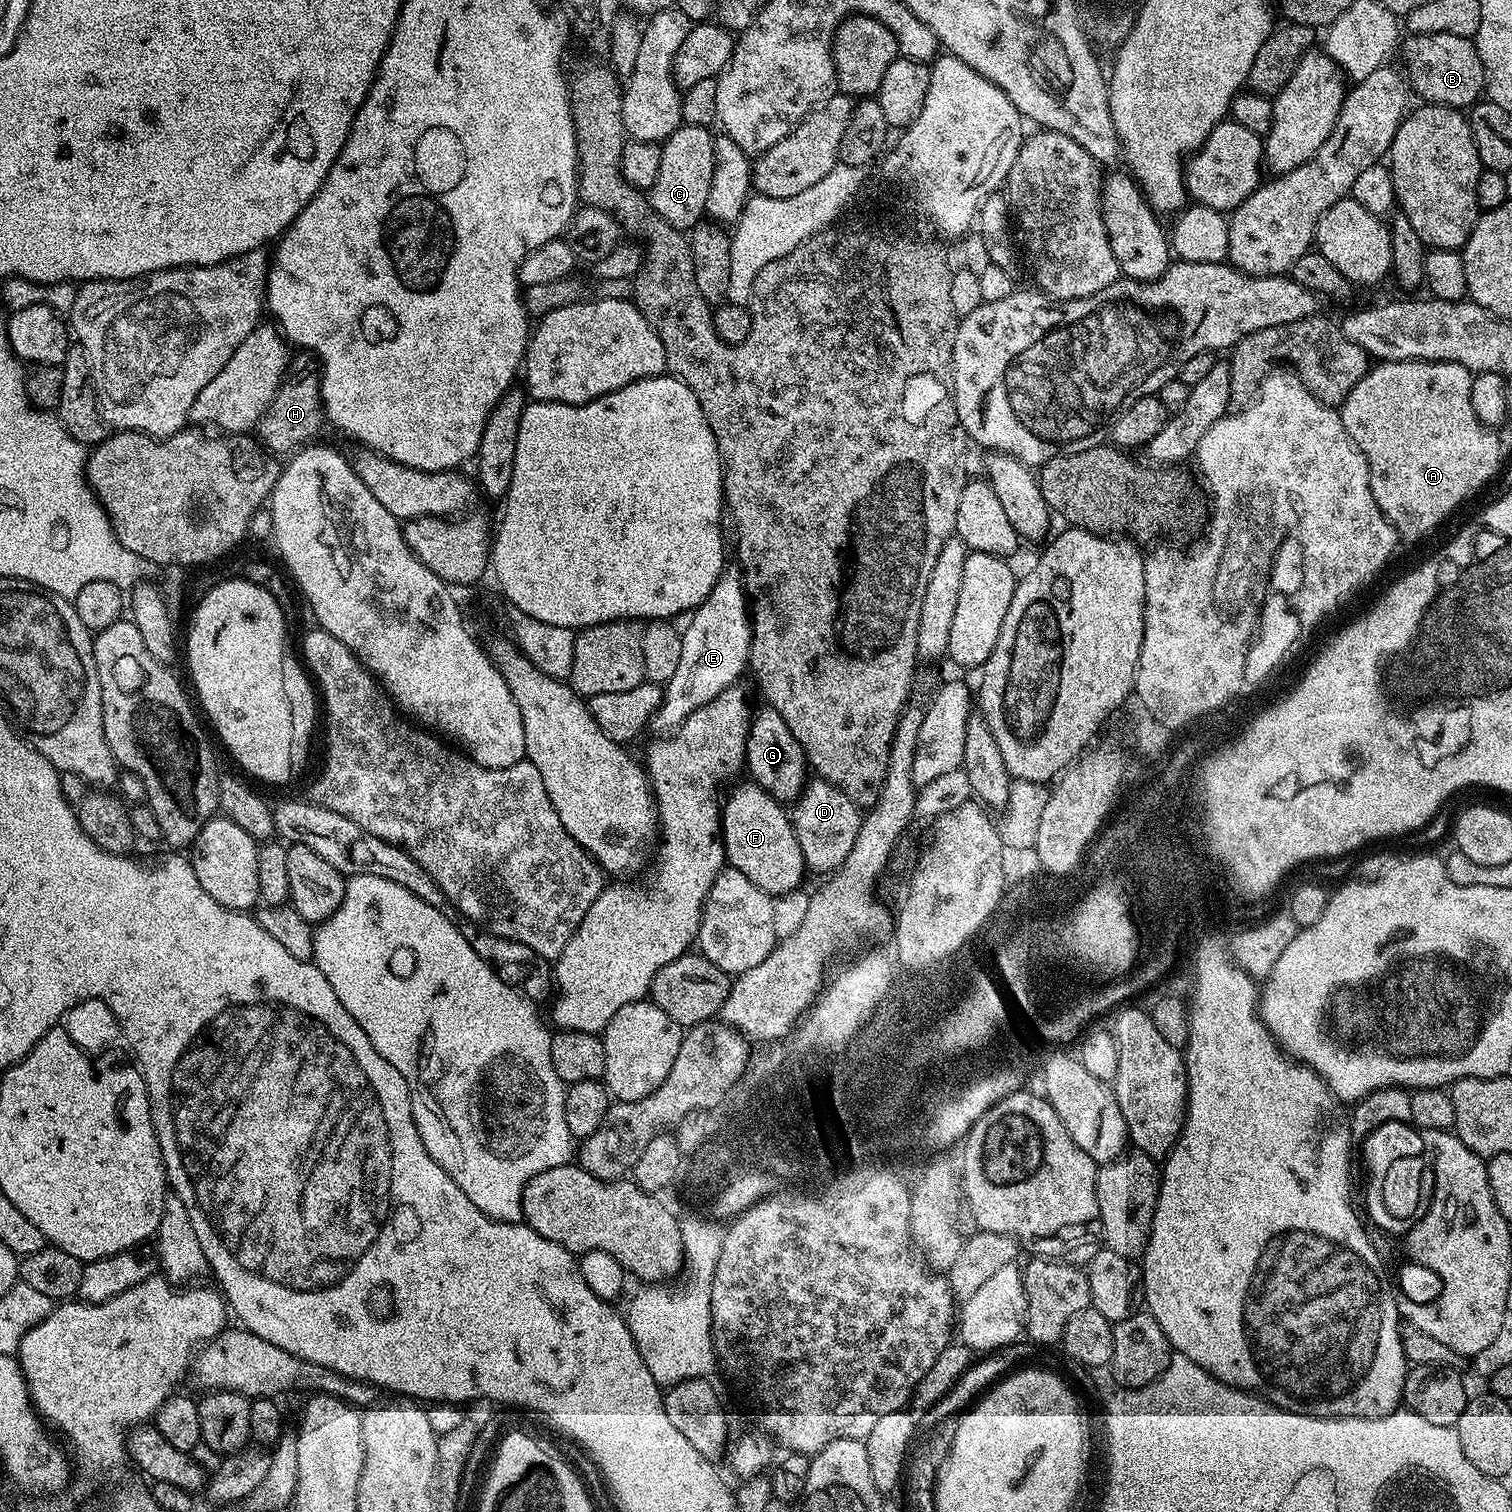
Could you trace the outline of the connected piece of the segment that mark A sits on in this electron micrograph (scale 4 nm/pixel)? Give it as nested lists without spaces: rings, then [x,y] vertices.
[[[1389,360],[1369,367],[1368,373],[1354,386],[1354,390],[1339,405],[1342,426],[1346,426],[1346,434],[1356,444],[1356,448],[1366,458],[1370,474],[1370,490],[1374,494],[1374,502],[1382,510],[1384,517],[1392,523],[1401,537],[1424,536],[1432,532],[1471,492],[1476,492],[1500,468],[1500,440],[1497,433],[1482,423],[1478,414],[1474,414],[1472,405],[1472,377],[1474,373],[1466,366],[1458,366],[1454,362],[1438,362],[1437,360]]]

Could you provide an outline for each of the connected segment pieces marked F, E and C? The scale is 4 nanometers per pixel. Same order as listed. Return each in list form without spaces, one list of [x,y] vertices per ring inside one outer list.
[[[755,782],[747,783],[737,783],[737,788],[729,796],[727,793],[722,804],[724,855],[727,863],[746,874],[754,886],[773,898],[779,898],[794,891],[806,877],[802,846],[798,846],[796,829],[792,827],[785,805]]]
[[[725,570],[714,590],[692,612],[693,621],[682,635],[682,658],[674,678],[664,688],[664,700],[652,715],[651,731],[671,734],[686,722],[690,714],[706,706],[718,694],[733,687],[748,668],[748,651],[752,641],[750,601],[744,591],[744,581],[736,570]]]
[[[681,123],[674,134],[670,134],[663,141],[660,148],[660,165],[658,166],[658,178],[650,190],[650,203],[652,208],[670,226],[681,230],[691,230],[701,223],[705,215],[706,194],[710,194],[710,178],[714,174],[714,136],[708,128]]]

